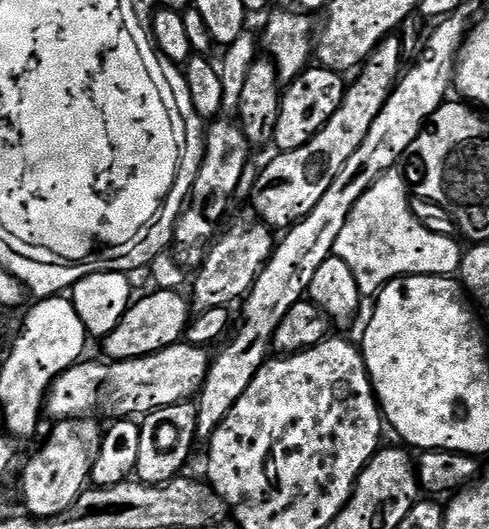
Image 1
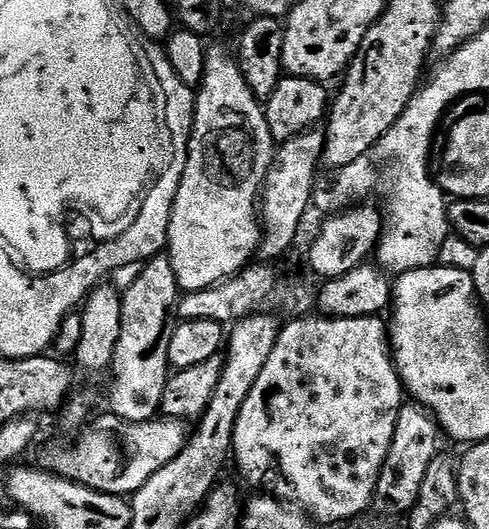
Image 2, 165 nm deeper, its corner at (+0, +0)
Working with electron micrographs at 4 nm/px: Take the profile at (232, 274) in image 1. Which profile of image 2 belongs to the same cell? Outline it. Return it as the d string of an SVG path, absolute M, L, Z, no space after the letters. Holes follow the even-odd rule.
M309 130L283 141L273 151L272 166L264 179L262 203L258 208L262 217L262 239L258 253L261 261L276 262L295 242L308 207L313 207L312 191L318 179L316 171L321 171L324 159L324 137L323 131Z

